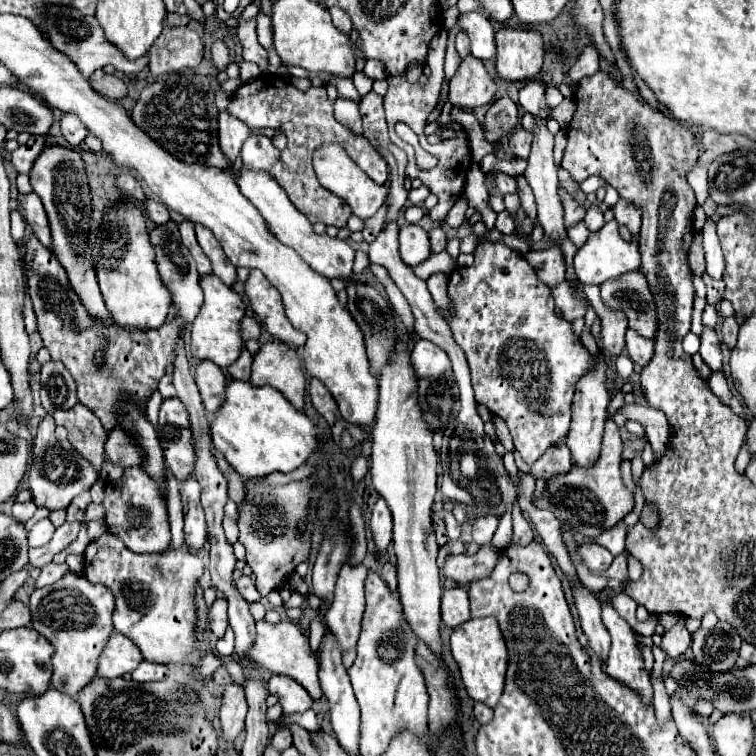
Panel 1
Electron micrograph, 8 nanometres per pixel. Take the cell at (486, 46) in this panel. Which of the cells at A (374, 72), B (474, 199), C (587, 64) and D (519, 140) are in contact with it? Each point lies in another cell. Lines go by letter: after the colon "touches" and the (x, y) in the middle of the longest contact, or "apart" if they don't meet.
A: apart
B: apart
C: apart
D: apart

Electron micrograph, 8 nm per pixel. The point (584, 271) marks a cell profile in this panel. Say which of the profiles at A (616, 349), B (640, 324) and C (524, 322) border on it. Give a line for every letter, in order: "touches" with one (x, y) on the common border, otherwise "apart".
A: touches (592, 284)
B: touches (620, 276)
C: apart

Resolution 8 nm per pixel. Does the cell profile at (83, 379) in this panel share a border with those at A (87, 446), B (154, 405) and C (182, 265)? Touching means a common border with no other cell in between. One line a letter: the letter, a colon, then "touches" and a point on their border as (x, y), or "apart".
A: touches (96, 416)
B: touches (148, 400)
C: touches (181, 317)

